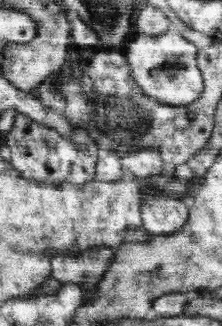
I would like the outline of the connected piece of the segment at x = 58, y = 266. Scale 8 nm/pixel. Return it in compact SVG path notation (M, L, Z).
M99 247L97 250L87 250L85 256L57 256L51 260L51 274L60 283L81 285L83 302L96 295L96 284L102 279L108 269L114 252L113 248Z

